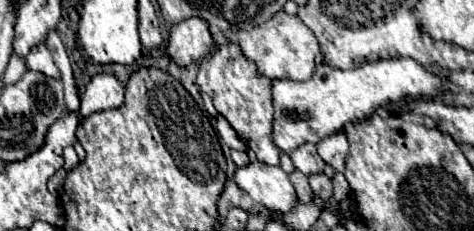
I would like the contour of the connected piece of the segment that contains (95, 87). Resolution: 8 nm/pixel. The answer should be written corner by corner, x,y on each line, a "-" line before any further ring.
108,73
94,75
92,81
86,85
86,91
82,95
80,115
88,117
98,111
116,109
124,103
124,85

